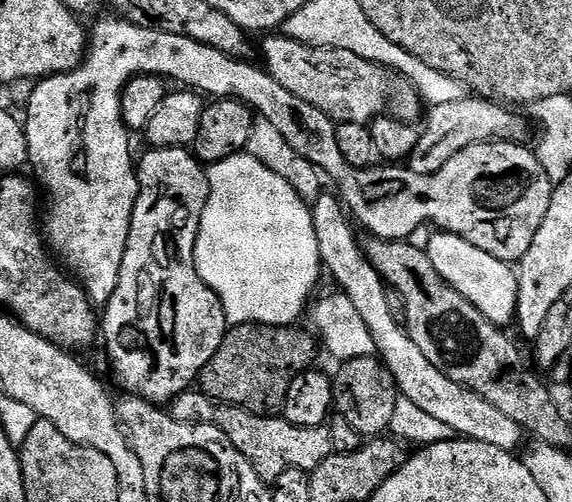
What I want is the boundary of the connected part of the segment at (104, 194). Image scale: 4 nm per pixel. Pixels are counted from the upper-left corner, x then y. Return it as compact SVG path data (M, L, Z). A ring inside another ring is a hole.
M114 17L97 23L95 31L90 31L89 49L79 67L67 74L53 74L36 85L39 87L32 92L31 99L27 102L27 118L25 116L29 166L30 169L35 169L34 177L41 186L43 181L43 186L51 197L51 211L48 214L46 211L45 214L46 241L61 259L62 265L73 272L96 307L106 307L119 283L121 264L131 231L133 208L139 195L137 162L134 157L131 159L132 135L123 122L121 112L121 96L125 84L139 74L157 74L168 79L183 78L184 87L208 99L232 98L250 106L260 119L269 121L281 132L286 143L298 155L307 158L318 171L335 181L334 189L343 198L352 219L360 227L363 225L372 238L401 242L410 239L417 228L430 224L440 231L469 240L469 244L477 244L481 252L489 252L489 256L497 256L497 260L508 264L518 263L529 252L533 236L537 236L537 228L541 228L541 220L545 220L545 212L549 212L553 189L551 178L540 164L539 155L534 149L526 150L528 147L518 142L482 142L453 156L453 160L449 160L445 168L436 174L418 174L404 167L402 170L399 167L402 165L399 164L380 164L364 170L353 168L353 164L341 156L341 147L337 145L336 122L325 116L321 108L313 108L313 104L301 100L301 96L293 96L289 88L277 84L277 80L273 80L271 73L262 65L254 66L251 60L217 52L217 48L189 40L189 36L173 36L173 32L137 26L122 17Z

